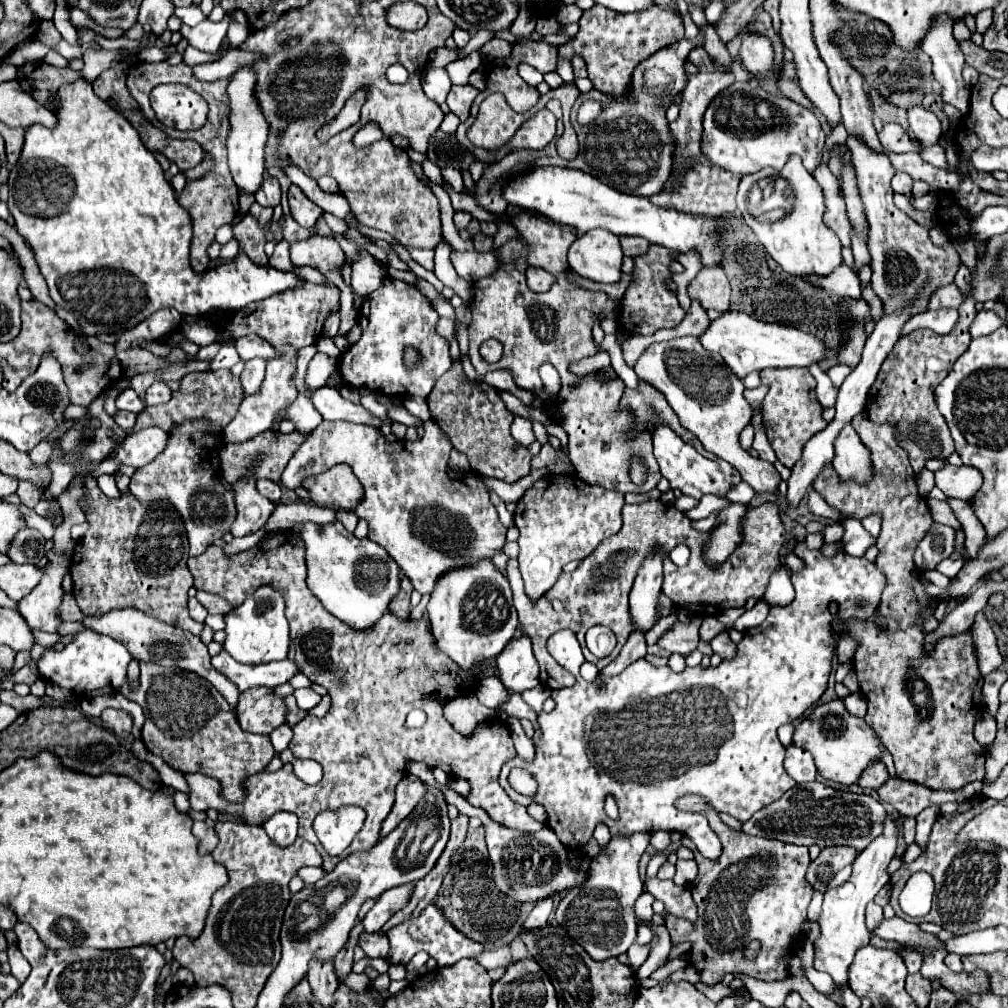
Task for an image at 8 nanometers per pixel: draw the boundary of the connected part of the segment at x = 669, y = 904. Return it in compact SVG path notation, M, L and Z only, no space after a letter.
M645 879L647 891L665 903L665 911L673 913L675 917L683 917L687 921L695 921L697 909L695 901L691 897L691 891L687 887L679 887L673 881L661 881L661 879Z

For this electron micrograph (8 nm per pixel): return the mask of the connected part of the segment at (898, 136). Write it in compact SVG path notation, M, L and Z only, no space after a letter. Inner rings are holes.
M887 123L879 131L879 143L883 143L883 149L889 153L905 153L905 151L917 151L917 141L903 131L897 123Z

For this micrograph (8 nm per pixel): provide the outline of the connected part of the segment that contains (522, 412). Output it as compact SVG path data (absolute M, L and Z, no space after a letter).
M509 392L499 393L501 399L505 403L506 407L514 414L531 422L540 422L545 424L548 420L546 412L542 408L534 408L531 405L523 404L517 397Z

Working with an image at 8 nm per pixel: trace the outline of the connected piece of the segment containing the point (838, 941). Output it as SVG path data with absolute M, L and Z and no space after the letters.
M887 815L885 823L883 823L883 833L879 837L875 837L871 841L871 845L857 855L849 881L825 893L823 913L819 917L821 937L815 941L813 967L817 971L829 973L837 985L847 983L847 969L853 961L855 951L861 949L863 945L869 945L871 933L865 927L865 907L869 901L873 901L873 897L879 893L879 889L889 883L887 865L895 857L897 839L899 839L899 825L891 815Z

